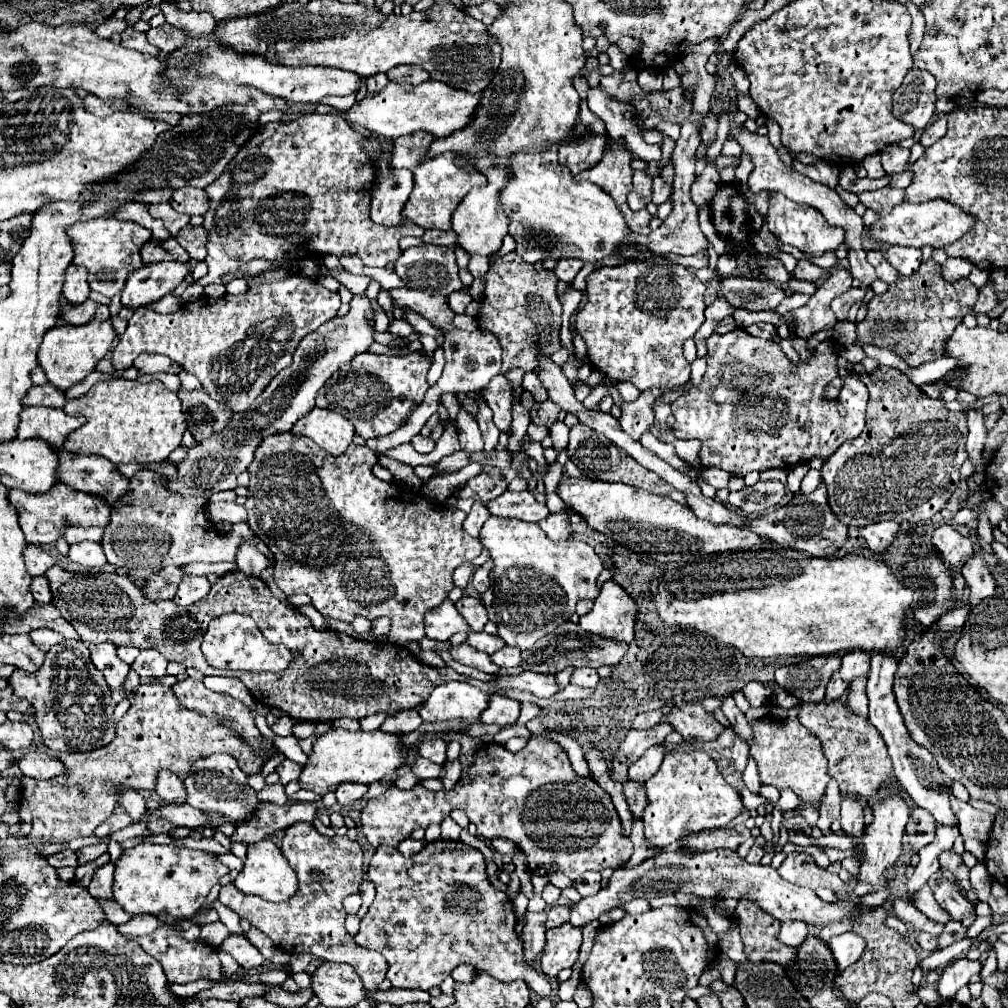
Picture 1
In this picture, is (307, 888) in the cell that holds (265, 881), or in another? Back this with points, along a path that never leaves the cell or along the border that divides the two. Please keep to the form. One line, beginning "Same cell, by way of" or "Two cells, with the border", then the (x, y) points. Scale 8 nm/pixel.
Two cells, with the border (233, 883), (235, 888), (239, 889), (242, 893), (258, 896), (263, 900), (271, 902), (287, 901), (298, 891), (297, 875), (292, 868)

